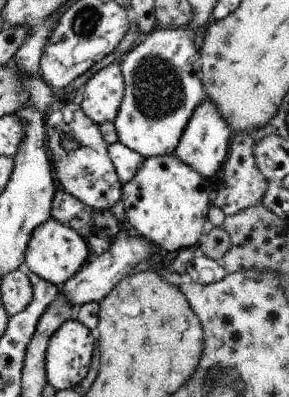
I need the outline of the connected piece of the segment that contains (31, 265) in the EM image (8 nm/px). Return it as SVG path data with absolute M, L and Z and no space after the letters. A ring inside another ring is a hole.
M49 218L45 223L36 227L28 243L28 251L23 263L24 270L36 273L41 279L60 287L85 265L89 250L83 237L73 228L63 225L59 220Z

